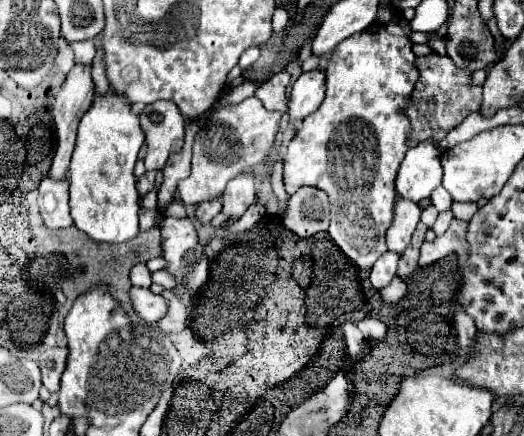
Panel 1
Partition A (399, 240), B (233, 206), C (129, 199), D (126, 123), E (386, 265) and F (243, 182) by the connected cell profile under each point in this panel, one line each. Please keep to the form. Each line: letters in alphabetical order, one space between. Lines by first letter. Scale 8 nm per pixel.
A
B F
C D
E

